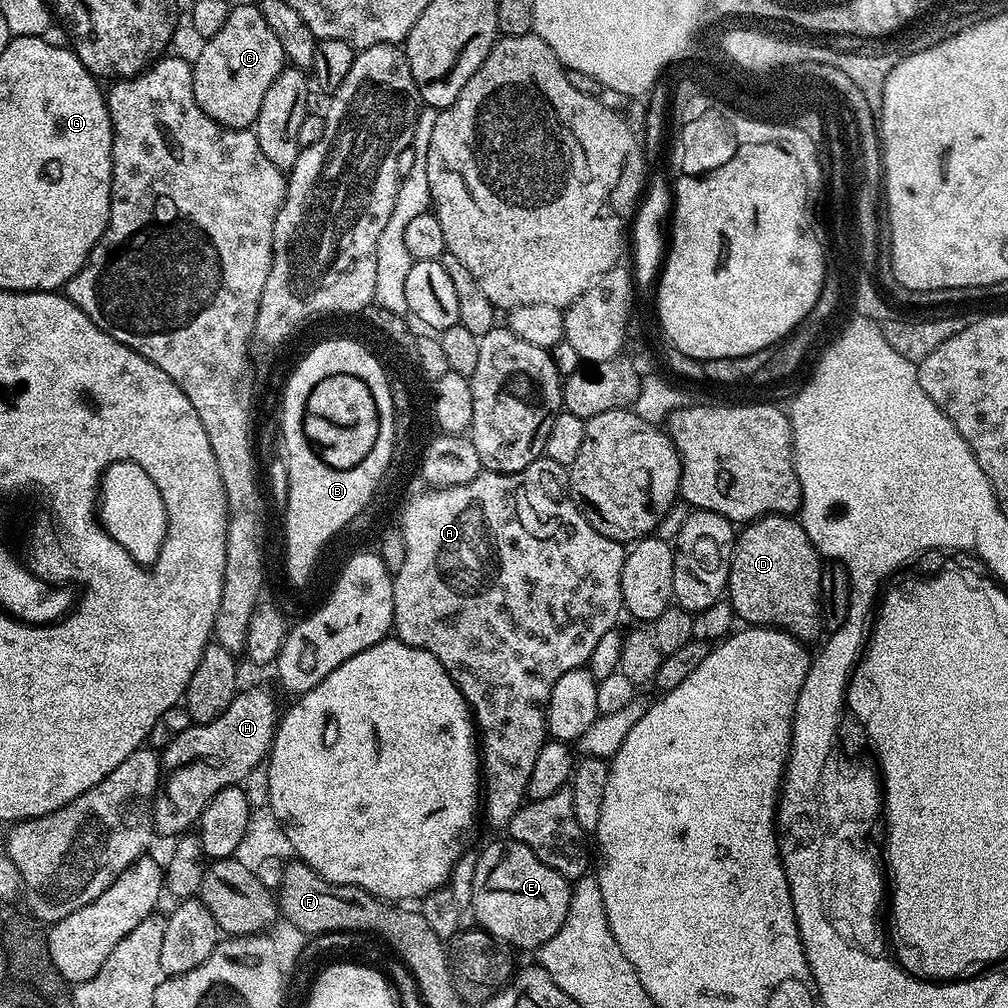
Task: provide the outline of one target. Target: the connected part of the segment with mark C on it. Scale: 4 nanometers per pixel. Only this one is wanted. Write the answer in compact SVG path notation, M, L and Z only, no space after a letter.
M255 3L240 4L237 8L235 5L229 11L226 26L222 26L222 30L214 34L214 38L203 41L199 46L200 53L192 64L194 98L198 106L223 128L251 129L258 118L258 110L262 110L262 100L266 98L266 92L270 90L270 86L274 86L274 78L278 78L278 74L286 67L282 42L274 34L271 24L266 22L266 18Z

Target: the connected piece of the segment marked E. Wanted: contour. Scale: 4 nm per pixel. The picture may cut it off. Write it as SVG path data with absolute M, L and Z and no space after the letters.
M511 838L496 840L488 844L480 852L476 865L472 868L472 912L483 931L489 932L505 945L516 948L539 949L562 926L566 914L570 910L572 884L567 876L558 874L558 870L550 870L546 862L542 862L522 842Z

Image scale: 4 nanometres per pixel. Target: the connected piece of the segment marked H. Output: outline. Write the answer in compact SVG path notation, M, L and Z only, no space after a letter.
M248 688L237 691L230 706L218 718L208 724L193 723L174 742L170 742L159 753L160 767L165 773L175 774L182 770L182 766L190 766L190 762L202 762L204 754L218 754L220 764L218 770L230 772L232 783L226 782L226 788L240 786L247 781L248 776L256 768L265 763L266 757L272 747L272 740L276 736L278 711L276 700L264 688Z

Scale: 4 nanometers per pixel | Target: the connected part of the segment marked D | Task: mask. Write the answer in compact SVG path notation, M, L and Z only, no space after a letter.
M762 516L739 529L736 549L732 551L726 599L745 625L778 628L781 632L789 632L795 640L801 642L819 641L820 628L825 627L824 616L820 613L821 567L822 557L810 542L799 519L792 516Z

